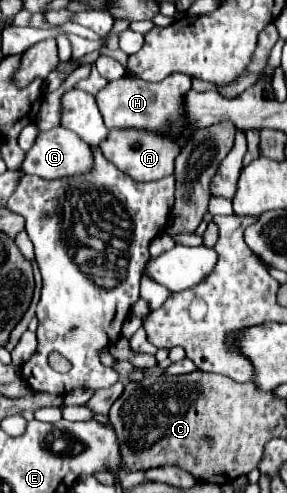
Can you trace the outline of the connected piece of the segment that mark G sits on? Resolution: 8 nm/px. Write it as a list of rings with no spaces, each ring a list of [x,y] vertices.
[[[59,126],[59,128],[53,128],[49,132],[39,132],[37,144],[33,144],[33,148],[27,152],[21,170],[25,174],[35,174],[35,176],[41,176],[45,180],[81,176],[81,174],[93,170],[93,150],[75,132],[69,132],[69,130]]]

